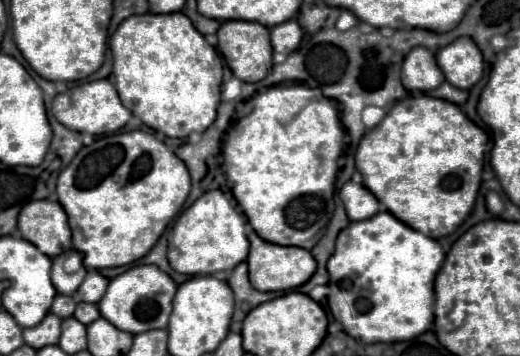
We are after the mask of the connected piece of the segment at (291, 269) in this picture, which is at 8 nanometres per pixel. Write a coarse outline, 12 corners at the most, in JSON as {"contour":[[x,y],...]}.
{"contour":[[249,234],[249,280],[261,292],[299,288],[317,262],[305,248]]}

